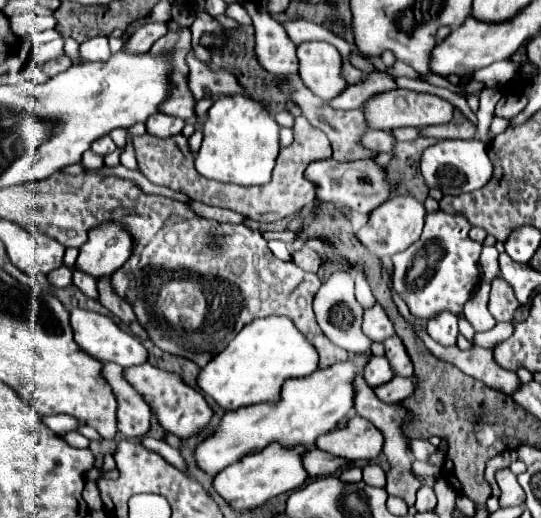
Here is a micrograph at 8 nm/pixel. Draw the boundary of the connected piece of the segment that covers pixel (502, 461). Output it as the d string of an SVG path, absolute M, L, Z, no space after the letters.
M504 451L504 455L498 455L498 457L494 457L494 459L488 463L486 479L488 479L488 483L492 485L492 491L494 491L496 497L498 497L498 493L500 493L500 489L498 489L498 485L496 485L496 481L494 481L494 473L496 473L498 469L502 469L502 467L508 467L510 463L512 463L512 451Z

